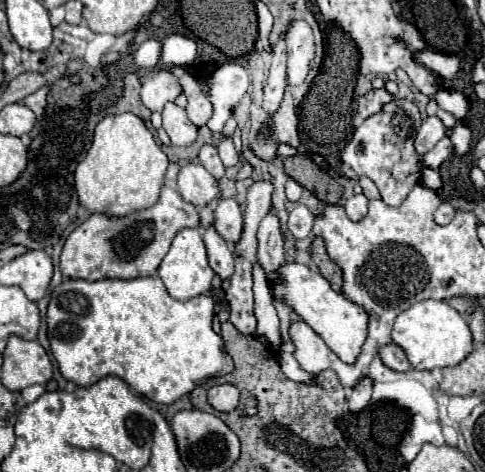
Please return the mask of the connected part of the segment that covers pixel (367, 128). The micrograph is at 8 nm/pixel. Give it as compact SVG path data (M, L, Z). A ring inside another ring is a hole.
M393 99L379 113L367 117L353 133L353 139L341 151L341 161L359 177L369 177L387 205L399 205L421 181L421 155L413 149L413 137L421 127L419 109L407 99Z

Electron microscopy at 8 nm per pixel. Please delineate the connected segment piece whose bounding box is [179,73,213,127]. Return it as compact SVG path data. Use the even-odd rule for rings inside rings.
M189 73L181 75L181 77L179 77L179 83L181 83L183 93L185 93L187 101L189 101L189 103L187 103L187 109L185 109L189 121L195 123L197 127L205 125L207 119L209 119L211 113L213 113L213 107L211 107L207 95L201 91L197 79L195 79L193 75L189 75Z

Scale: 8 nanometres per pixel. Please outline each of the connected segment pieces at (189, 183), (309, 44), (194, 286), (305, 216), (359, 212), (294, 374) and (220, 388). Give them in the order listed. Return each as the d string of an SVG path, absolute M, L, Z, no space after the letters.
M195 161L181 167L177 177L177 191L195 207L209 205L211 201L221 197L217 179L201 163Z
M295 21L287 27L287 83L303 83L313 59L313 31L305 21Z
M183 229L181 233L177 233L177 237L171 243L169 253L165 255L165 259L159 265L159 277L163 279L169 295L179 301L187 301L191 297L197 297L197 295L211 289L213 275L215 275L213 269L209 269L209 265L207 265L207 253L205 253L205 245L203 245L199 231L197 229Z
M297 205L291 215L289 215L289 231L293 233L295 239L305 239L311 235L311 229L313 229L313 223L315 223L315 215L309 211L309 207L305 205Z
M353 195L345 201L345 211L351 221L359 221L367 213L367 197L365 195Z
M283 351L279 353L279 367L281 367L281 371L283 371L289 379L293 379L293 381L297 381L297 383L317 385L317 377L315 377L313 373L303 371L303 369L299 367L297 359L295 359L291 353L283 353Z
M215 385L207 391L207 399L209 403L217 409L217 411L235 411L235 407L239 405L239 389L235 385Z

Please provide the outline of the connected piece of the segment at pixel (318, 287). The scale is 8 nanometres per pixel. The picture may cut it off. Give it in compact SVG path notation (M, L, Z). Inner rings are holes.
M287 263L285 267L279 269L283 283L271 285L271 293L275 299L287 303L313 331L321 335L321 339L327 343L327 347L345 363L353 365L359 359L361 347L367 337L367 325L369 325L369 315L367 311L347 299L343 293L333 291L329 281L311 267L299 265L299 263Z

